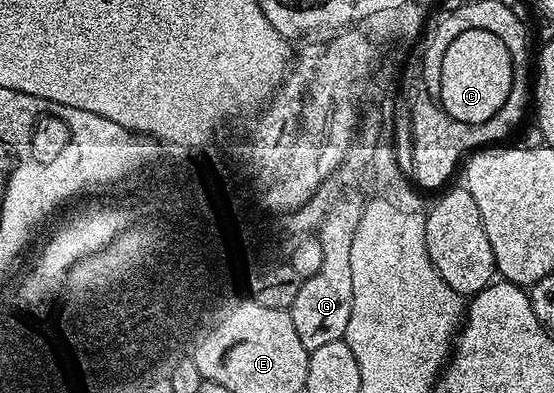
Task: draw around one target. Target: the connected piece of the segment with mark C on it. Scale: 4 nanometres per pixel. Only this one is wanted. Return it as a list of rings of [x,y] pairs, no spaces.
[[[469,30],[453,36],[441,65],[441,85],[437,101],[441,108],[461,123],[483,123],[505,103],[513,83],[509,51],[501,39],[489,31]]]

